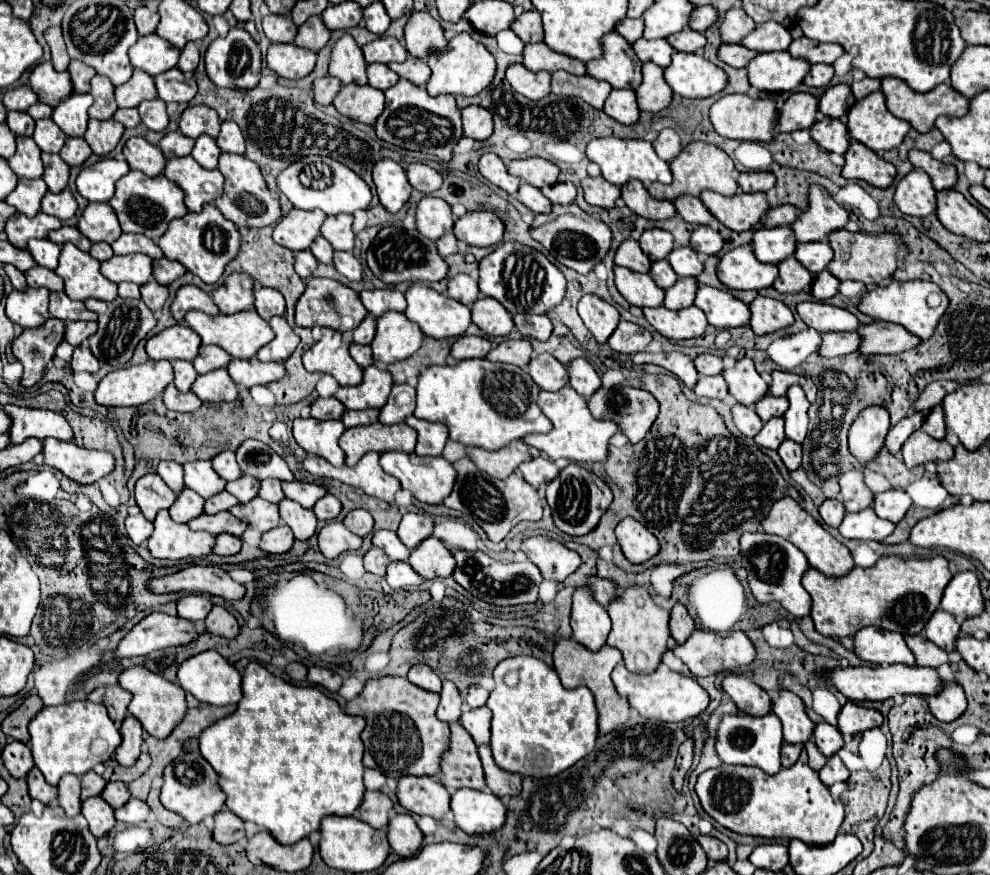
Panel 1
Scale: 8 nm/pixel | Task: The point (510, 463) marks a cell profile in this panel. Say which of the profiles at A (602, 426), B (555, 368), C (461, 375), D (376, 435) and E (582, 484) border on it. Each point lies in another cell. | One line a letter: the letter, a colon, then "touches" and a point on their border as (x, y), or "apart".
A: touches (530, 445)
B: apart
C: touches (494, 449)
D: apart
E: apart

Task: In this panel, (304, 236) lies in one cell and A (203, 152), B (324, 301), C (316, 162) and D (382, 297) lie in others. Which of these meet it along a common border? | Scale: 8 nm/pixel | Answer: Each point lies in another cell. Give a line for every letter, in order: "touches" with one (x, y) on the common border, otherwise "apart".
A: apart
B: apart
C: touches (311, 209)
D: apart

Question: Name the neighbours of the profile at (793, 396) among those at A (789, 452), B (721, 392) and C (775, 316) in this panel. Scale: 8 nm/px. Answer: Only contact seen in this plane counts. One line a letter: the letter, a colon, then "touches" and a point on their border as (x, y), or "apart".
A: touches (793, 440)
B: apart
C: apart

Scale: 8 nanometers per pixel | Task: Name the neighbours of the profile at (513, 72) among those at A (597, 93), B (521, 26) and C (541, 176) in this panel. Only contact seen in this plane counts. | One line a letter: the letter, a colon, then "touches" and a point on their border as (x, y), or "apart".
A: touches (550, 82)
B: apart
C: apart

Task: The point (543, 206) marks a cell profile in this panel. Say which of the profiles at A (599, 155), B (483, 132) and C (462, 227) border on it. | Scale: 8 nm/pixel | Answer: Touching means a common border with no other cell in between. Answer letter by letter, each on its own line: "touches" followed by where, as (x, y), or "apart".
A: apart
B: apart
C: apart

